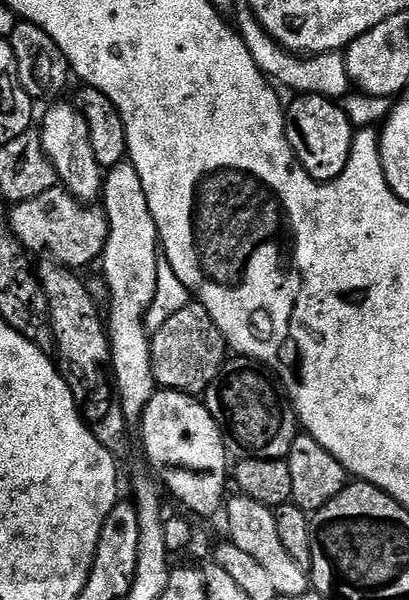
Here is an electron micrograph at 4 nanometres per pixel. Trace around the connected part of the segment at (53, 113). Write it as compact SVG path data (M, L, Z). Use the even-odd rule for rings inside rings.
M55 101L43 115L43 148L49 161L55 166L58 182L66 187L80 201L95 201L100 198L105 178L104 168L100 167L93 153L89 137L89 125L74 102Z

